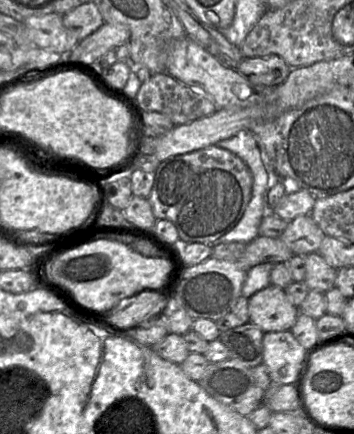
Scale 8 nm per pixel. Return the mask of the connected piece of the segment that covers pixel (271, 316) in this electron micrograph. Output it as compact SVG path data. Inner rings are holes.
M277 285L256 292L248 299L249 321L265 332L290 330L299 315L299 308Z

